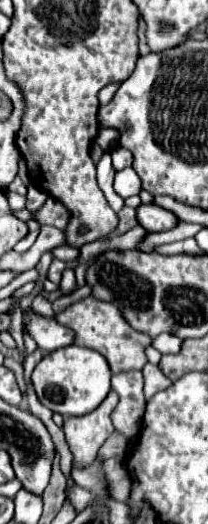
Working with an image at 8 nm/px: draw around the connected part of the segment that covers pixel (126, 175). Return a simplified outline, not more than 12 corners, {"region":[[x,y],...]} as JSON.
{"region":[[134,170],[116,172],[114,190],[125,200],[140,194]]}

